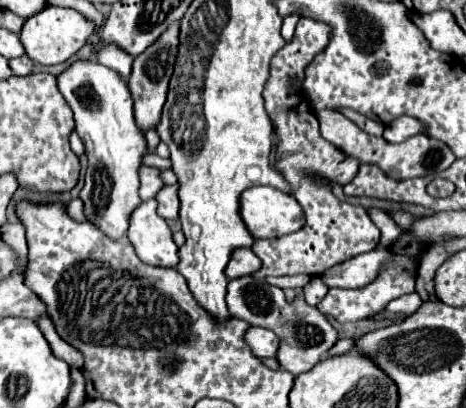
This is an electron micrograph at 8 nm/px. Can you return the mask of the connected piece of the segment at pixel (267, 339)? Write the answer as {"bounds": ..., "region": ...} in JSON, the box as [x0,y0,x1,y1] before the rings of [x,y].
{"bounds":[243,328,279,358],"region":[[[249,328],[243,336],[245,344],[249,344],[251,352],[259,358],[275,358],[275,352],[279,348],[279,338],[271,332],[271,330],[265,330],[265,328]]]}

